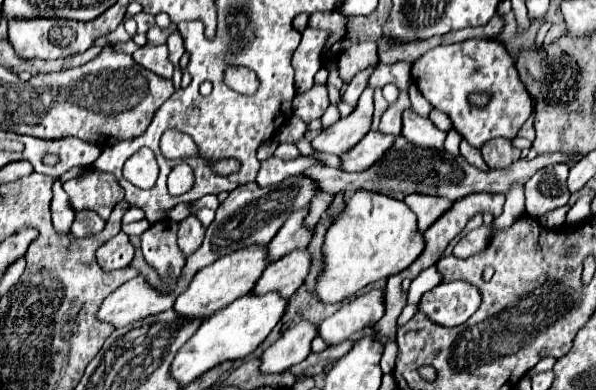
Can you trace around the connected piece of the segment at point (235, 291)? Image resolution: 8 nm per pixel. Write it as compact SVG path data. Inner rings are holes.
M260 247L260 249L242 249L240 253L230 253L228 257L222 257L222 259L214 261L212 265L200 269L196 273L196 277L192 279L192 283L188 285L188 289L182 291L176 297L174 311L182 319L186 319L186 321L206 319L212 313L228 307L238 297L250 293L252 287L254 287L254 283L260 277L260 271L264 271L266 265L268 265L266 263L266 247Z

